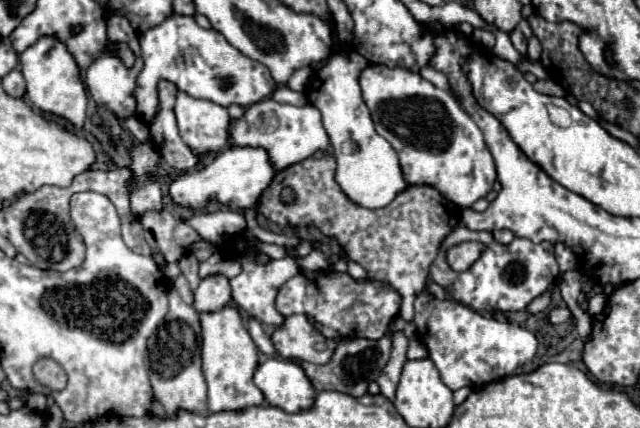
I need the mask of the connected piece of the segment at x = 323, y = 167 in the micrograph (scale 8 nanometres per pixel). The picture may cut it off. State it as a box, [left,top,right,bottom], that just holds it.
[258,155,460,319]

